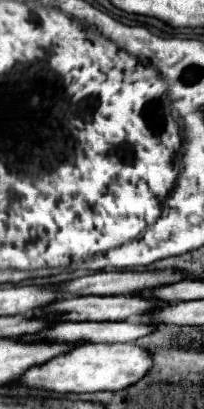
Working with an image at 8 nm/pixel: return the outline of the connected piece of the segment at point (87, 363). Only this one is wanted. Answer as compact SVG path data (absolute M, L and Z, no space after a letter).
M100 343L100 345L80 345L72 353L60 353L52 361L34 365L26 369L18 379L24 387L46 389L54 393L92 393L92 391L118 391L142 379L152 367L152 359L144 349L134 343Z

